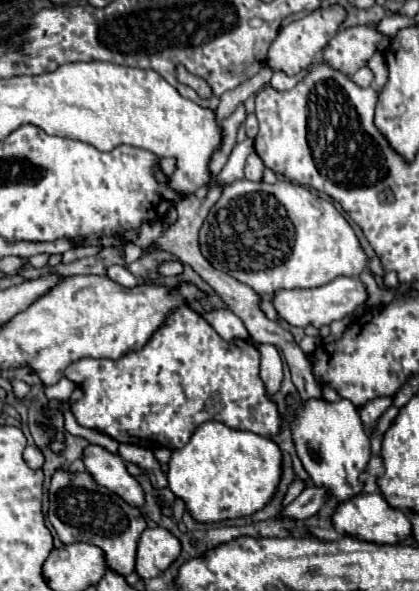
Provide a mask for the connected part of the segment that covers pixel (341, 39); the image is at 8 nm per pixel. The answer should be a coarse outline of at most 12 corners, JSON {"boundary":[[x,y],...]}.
{"boundary":[[371,25],[343,29],[321,61],[351,77],[383,37]]}

